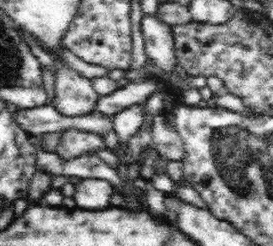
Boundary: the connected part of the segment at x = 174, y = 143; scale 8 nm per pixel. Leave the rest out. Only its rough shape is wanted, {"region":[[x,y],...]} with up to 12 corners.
{"region":[[154,117],[152,141],[169,161],[182,161],[185,143],[179,131]]}

